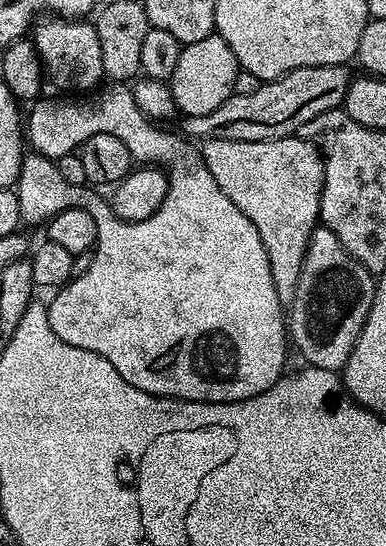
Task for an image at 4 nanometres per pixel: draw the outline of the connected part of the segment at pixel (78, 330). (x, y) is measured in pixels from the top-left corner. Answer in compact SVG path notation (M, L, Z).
M126 83L103 84L101 88L89 95L75 96L78 97L75 101L61 101L58 97L46 96L39 96L29 106L29 109L31 108L30 117L28 113L24 121L24 129L27 134L74 133L75 142L78 143L86 141L92 135L116 135L116 139L120 139L120 143L124 143L124 147L128 147L128 151L132 155L137 154L138 156L139 153L146 160L143 162L154 167L170 165L170 169L168 168L170 190L164 199L164 203L160 203L160 211L156 211L156 215L152 215L143 221L125 221L110 211L107 198L101 197L98 194L101 192L97 188L68 183L68 179L64 179L64 175L60 175L60 167L53 156L50 158L45 157L42 153L30 152L23 156L20 175L16 182L16 192L22 204L20 219L23 226L45 226L47 221L51 221L56 215L60 215L60 211L68 211L69 209L83 209L93 213L96 218L98 241L93 248L92 267L88 267L88 271L84 271L84 275L73 278L69 284L59 288L51 296L55 297L51 299L50 310L46 313L47 319L50 320L49 332L60 335L60 339L64 339L64 343L68 343L72 347L80 347L84 351L92 351L96 355L108 359L108 363L112 363L112 367L116 367L116 371L120 371L120 375L124 375L124 379L128 379L136 387L140 387L140 391L148 391L153 397L173 397L179 401L243 401L272 388L277 383L278 378L283 376L285 370L282 368L286 365L286 345L288 349L288 317L276 295L276 287L272 287L272 271L268 267L266 248L264 243L260 243L260 235L256 235L256 227L252 227L252 223L240 211L240 207L236 207L236 203L232 203L232 199L228 199L228 195L224 195L224 191L220 191L213 173L208 172L201 164L195 163L193 165L192 162L186 161L186 152L189 151L189 143L191 144L191 142L185 136L182 136L183 138L177 137L174 133L165 133L164 130L157 129L159 126L151 123L141 113L140 107L134 102L131 86Z

